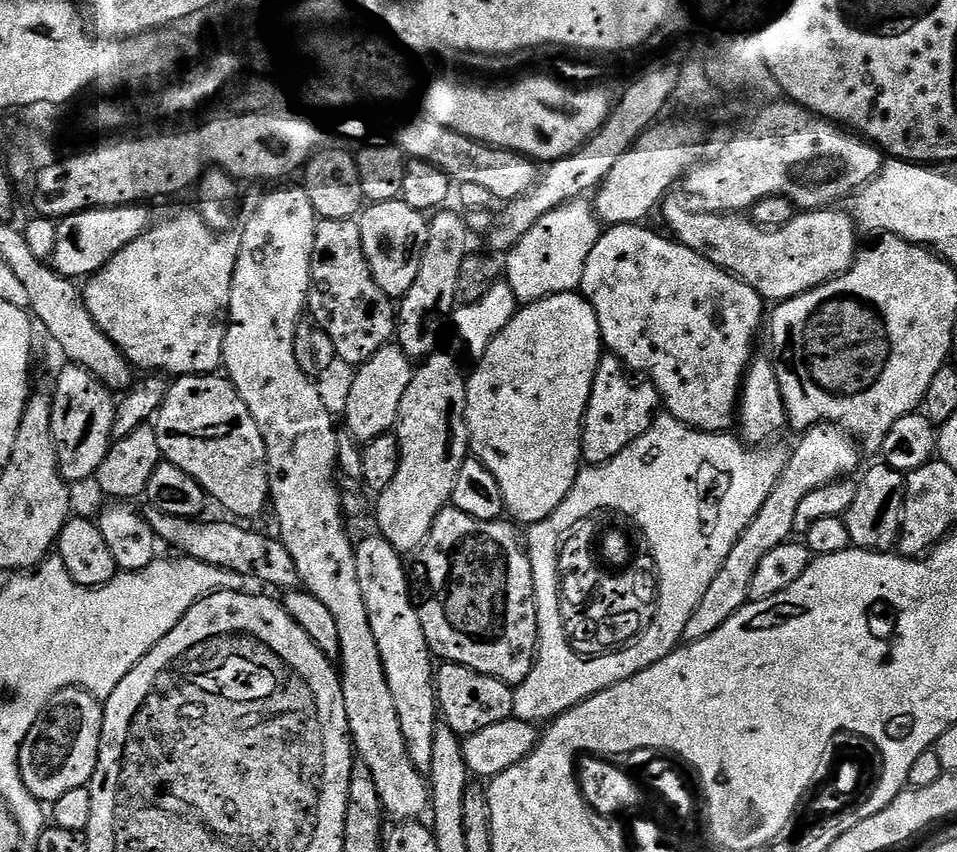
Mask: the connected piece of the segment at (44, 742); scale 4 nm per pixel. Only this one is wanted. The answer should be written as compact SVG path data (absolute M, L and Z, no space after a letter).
M63 688L50 698L22 742L20 773L34 799L55 802L69 790L87 788L98 766L104 706L84 688Z

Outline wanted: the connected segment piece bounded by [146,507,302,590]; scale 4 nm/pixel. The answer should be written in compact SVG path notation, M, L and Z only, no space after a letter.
M153 507L147 509L146 515L157 541L164 543L165 540L170 547L180 551L177 553L183 554L189 560L234 570L253 581L261 580L264 584L273 584L276 588L284 588L283 590L296 590L301 587L300 574L294 564L294 558L290 556L290 550L286 550L284 543L275 535L267 536L264 532L251 532L248 529L251 527L240 522L229 522L227 519L203 520L175 516Z

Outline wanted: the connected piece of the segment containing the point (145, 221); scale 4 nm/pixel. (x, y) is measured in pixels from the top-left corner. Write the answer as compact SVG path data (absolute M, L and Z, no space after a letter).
M127 204L124 208L87 208L63 217L57 223L58 242L51 265L60 276L79 281L102 270L118 250L122 250L152 227L154 216L140 204Z

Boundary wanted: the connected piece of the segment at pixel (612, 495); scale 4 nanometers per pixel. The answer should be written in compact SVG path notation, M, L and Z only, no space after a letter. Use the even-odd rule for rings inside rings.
M660 414L653 420L650 430L622 450L622 454L605 464L594 464L581 470L570 494L566 494L554 514L542 518L542 522L527 525L526 547L534 574L540 646L530 674L521 684L515 685L512 711L515 719L537 726L551 722L594 694L634 678L634 674L654 666L654 662L662 662L662 658L681 647L686 622L690 622L694 610L698 610L702 594L710 590L710 582L714 582L718 570L722 570L722 562L730 558L730 550L734 550L746 526L754 522L784 473L786 452L780 448L772 448L769 452L766 449L764 446L749 446L740 438L735 440L732 434L700 432L678 422L678 418ZM600 504L616 504L616 508L632 512L632 516L648 528L648 535L656 543L660 558L642 558L634 572L596 570L590 560L596 578L594 588L584 592L588 590L588 582L586 576L582 576L580 580L584 582L576 588L582 588L582 594L576 594L574 578L578 580L578 576L570 576L570 582L566 582L562 568L559 552L563 546L563 535L576 520L588 515L592 509L600 509Z

